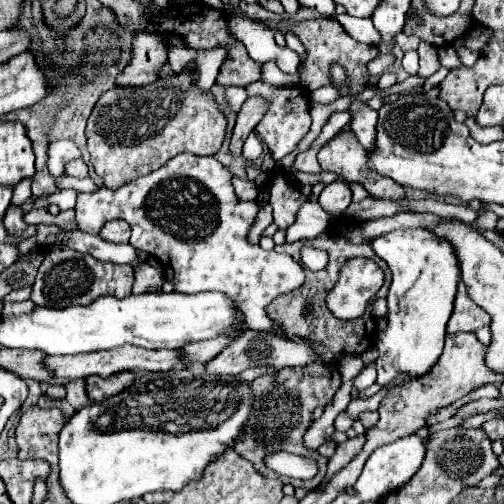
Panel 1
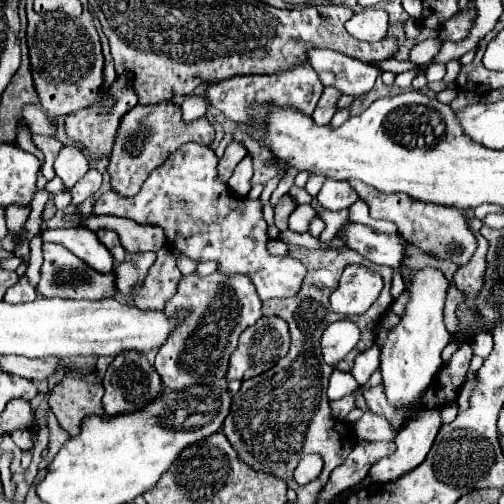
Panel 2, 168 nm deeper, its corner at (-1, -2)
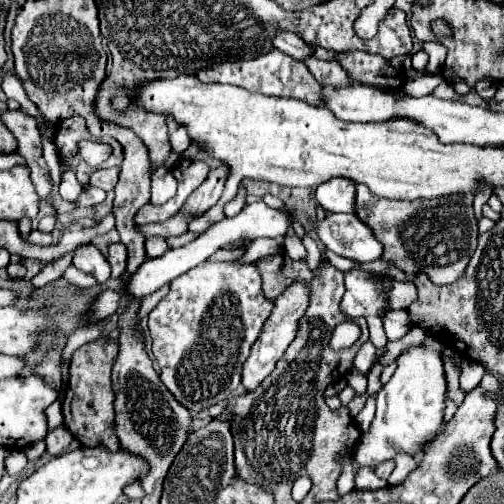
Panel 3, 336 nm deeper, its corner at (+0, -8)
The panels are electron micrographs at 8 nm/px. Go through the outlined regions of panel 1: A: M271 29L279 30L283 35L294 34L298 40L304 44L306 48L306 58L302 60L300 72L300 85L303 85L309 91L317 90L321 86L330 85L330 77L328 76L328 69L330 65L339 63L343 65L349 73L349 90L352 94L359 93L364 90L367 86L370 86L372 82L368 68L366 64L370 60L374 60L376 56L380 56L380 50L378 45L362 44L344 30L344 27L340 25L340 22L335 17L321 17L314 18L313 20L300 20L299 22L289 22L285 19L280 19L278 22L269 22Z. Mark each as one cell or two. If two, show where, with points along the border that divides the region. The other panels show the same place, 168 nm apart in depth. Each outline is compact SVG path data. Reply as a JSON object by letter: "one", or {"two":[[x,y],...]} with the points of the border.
{"A":"one"}

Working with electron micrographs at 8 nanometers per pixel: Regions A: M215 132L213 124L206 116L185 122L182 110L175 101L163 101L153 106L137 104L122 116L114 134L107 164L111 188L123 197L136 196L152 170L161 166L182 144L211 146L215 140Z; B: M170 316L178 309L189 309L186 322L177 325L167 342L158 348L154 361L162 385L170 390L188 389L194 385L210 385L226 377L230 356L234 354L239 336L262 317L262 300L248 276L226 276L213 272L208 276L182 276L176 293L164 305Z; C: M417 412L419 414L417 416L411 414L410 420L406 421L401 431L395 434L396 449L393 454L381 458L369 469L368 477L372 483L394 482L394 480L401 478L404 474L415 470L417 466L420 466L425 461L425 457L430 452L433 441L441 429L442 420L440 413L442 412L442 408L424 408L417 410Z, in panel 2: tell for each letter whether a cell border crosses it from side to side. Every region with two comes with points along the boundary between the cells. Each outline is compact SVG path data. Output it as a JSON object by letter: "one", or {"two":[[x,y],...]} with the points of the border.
{"A":"one","B":"one","C":"one"}

